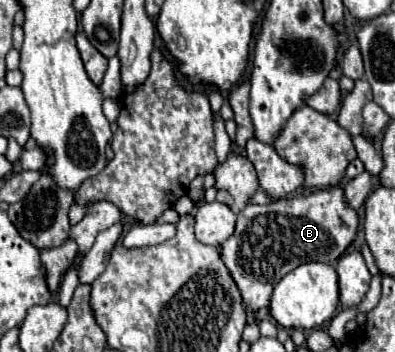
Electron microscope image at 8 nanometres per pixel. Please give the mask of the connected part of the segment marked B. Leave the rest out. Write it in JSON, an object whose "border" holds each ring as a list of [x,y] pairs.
{"border":[[[341,186],[321,188],[309,196],[277,200],[265,206],[247,204],[239,216],[233,236],[221,246],[221,258],[235,280],[243,302],[251,310],[269,306],[277,280],[305,262],[337,262],[359,232],[359,212],[349,206]]]}

